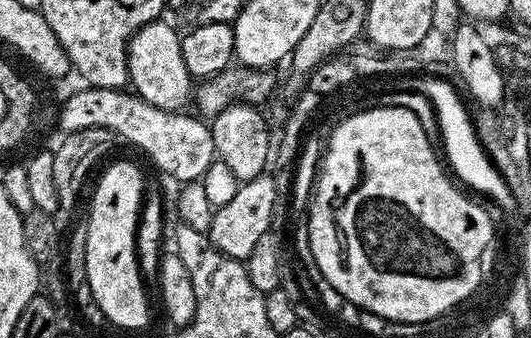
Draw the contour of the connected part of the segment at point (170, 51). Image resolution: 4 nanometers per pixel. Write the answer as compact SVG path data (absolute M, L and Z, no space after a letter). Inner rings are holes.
M166 20L150 22L130 38L130 47L126 50L129 85L133 93L158 109L181 111L185 107L182 105L189 98L191 101L192 79L188 68L184 68L184 52L180 52L181 43L179 31L174 31Z

